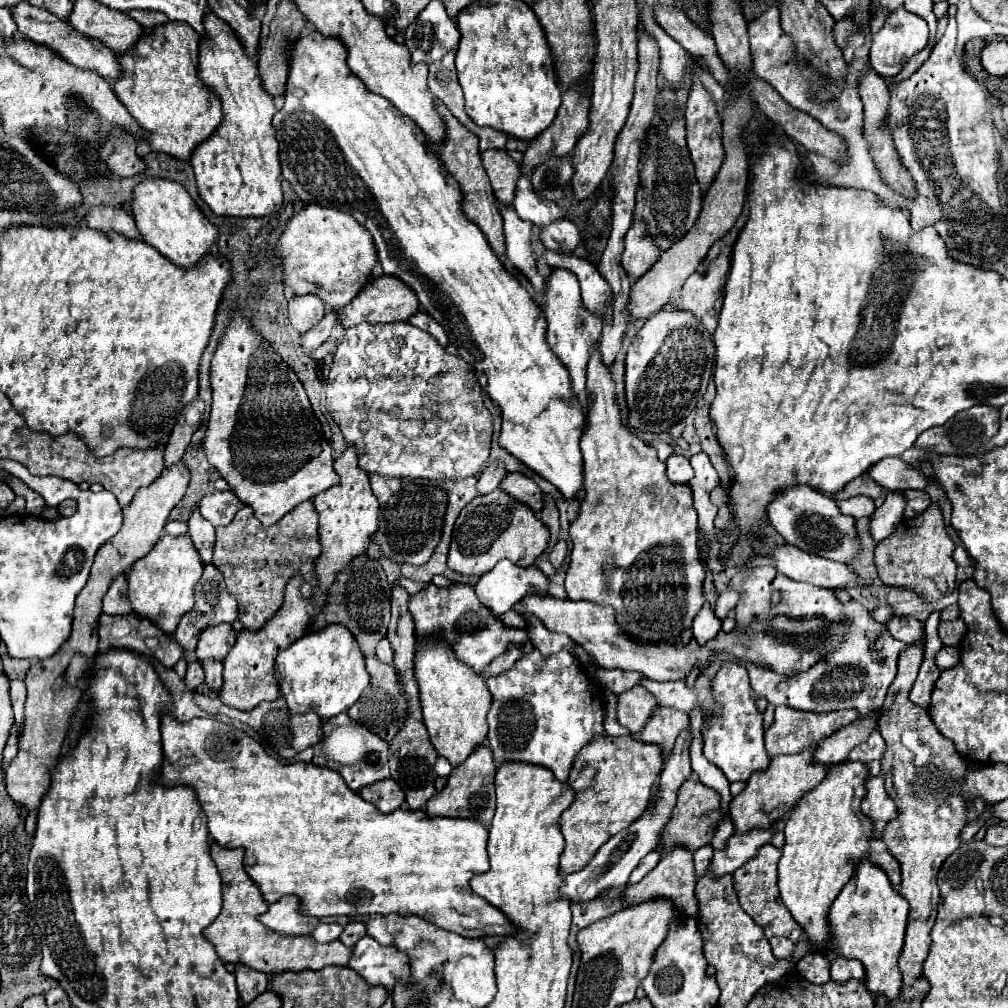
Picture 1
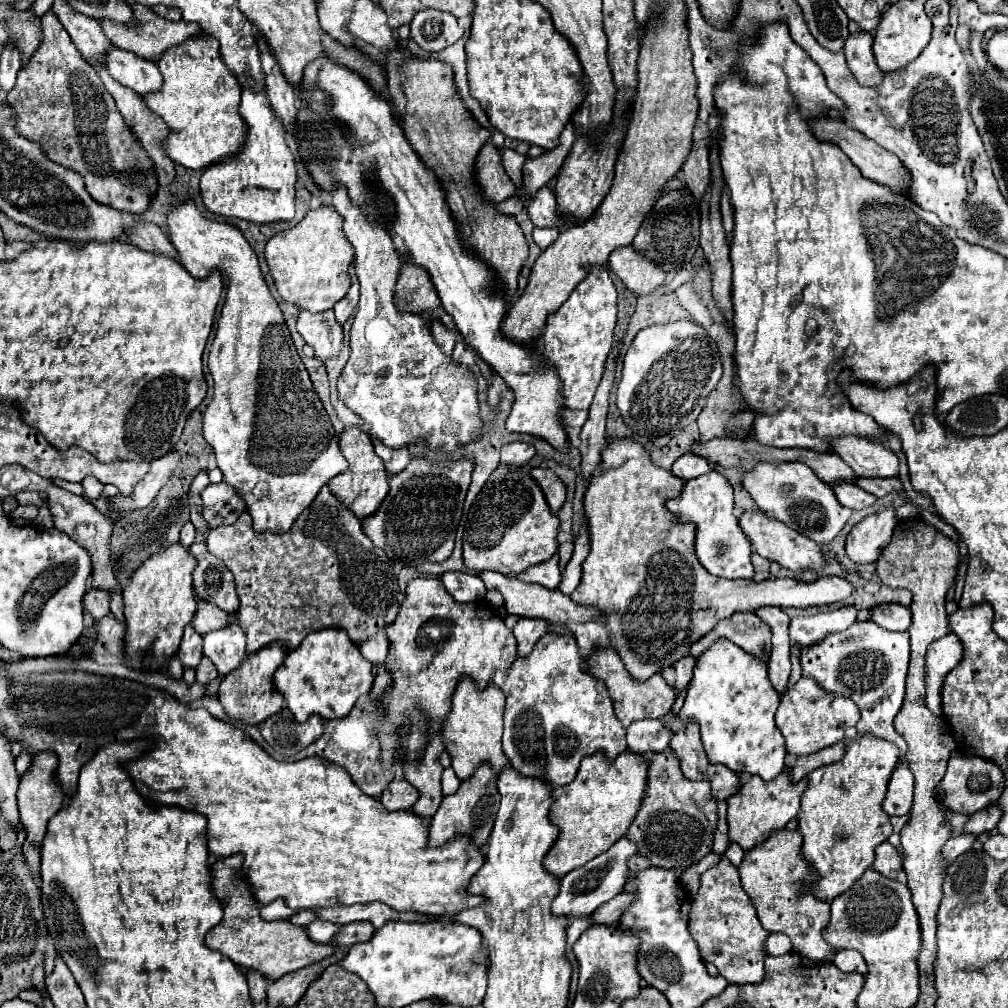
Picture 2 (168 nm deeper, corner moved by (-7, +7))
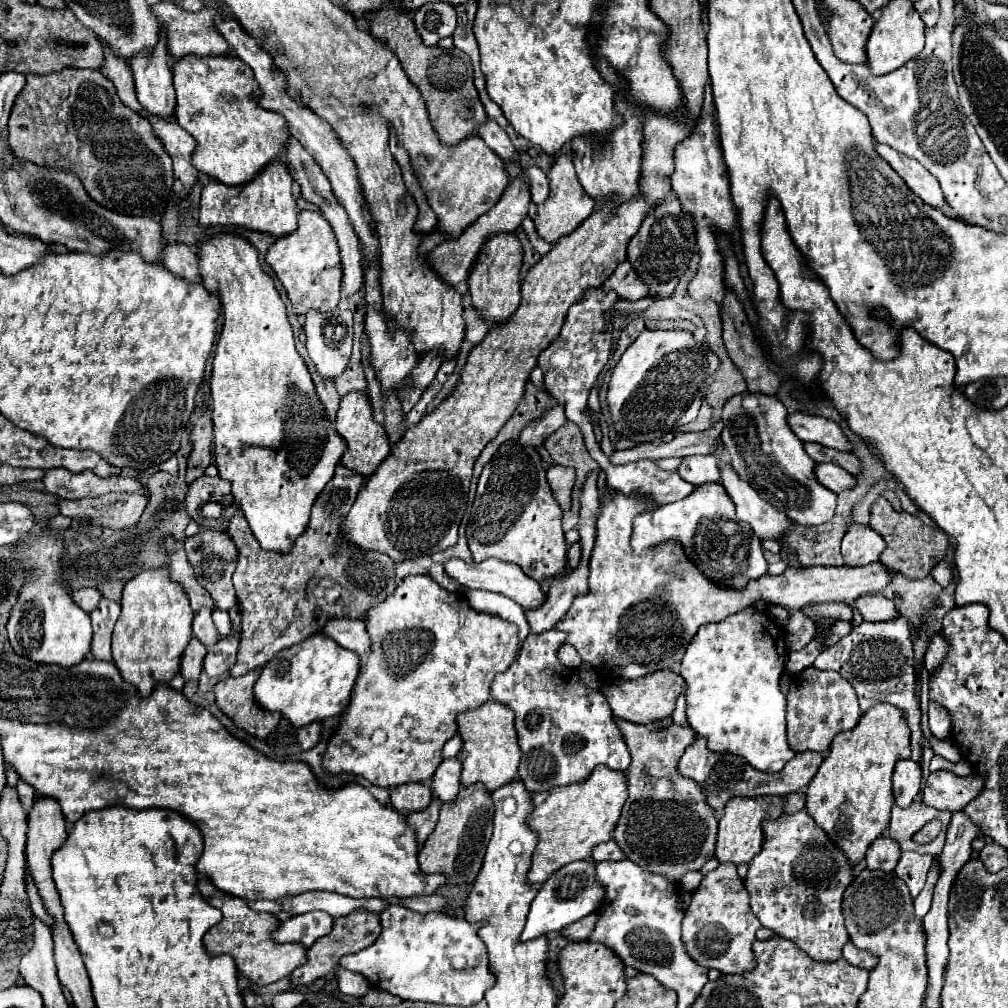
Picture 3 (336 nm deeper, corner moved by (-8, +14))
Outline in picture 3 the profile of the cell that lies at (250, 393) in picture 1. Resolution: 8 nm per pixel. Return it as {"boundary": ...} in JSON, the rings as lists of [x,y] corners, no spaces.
{"boundary":[[[219,233],[213,235],[213,239],[203,241],[197,245],[197,253],[199,253],[199,265],[201,265],[201,277],[203,277],[203,287],[207,287],[211,293],[219,295],[221,301],[221,311],[223,311],[223,331],[219,335],[217,341],[217,349],[215,349],[215,359],[213,359],[213,377],[209,381],[211,387],[211,413],[213,413],[213,425],[215,425],[215,457],[217,457],[217,469],[219,469],[219,477],[221,479],[229,479],[229,483],[233,485],[233,497],[235,503],[239,505],[239,509],[243,511],[255,539],[259,541],[259,545],[265,551],[275,551],[275,553],[291,553],[297,537],[307,529],[309,517],[311,517],[311,507],[317,499],[317,495],[323,491],[323,487],[327,485],[327,481],[333,477],[335,473],[335,465],[339,463],[339,459],[343,457],[345,441],[339,437],[339,433],[333,429],[333,423],[327,421],[325,409],[315,393],[309,369],[305,365],[305,361],[301,359],[301,355],[295,349],[295,339],[293,339],[293,329],[287,321],[287,313],[285,313],[285,303],[281,301],[273,279],[261,269],[259,265],[259,257],[257,257],[257,249],[247,243],[243,237],[237,237],[233,233]]]}

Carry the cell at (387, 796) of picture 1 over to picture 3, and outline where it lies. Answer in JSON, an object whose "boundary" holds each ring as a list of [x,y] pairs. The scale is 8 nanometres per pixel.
{"boundary":[[[403,783],[391,789],[391,807],[399,813],[415,813],[427,809],[433,795],[423,783]]]}

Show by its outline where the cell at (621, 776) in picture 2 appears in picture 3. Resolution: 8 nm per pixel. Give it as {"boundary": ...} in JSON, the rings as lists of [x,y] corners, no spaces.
{"boundary":[[[599,767],[583,785],[555,787],[543,795],[533,795],[533,811],[527,817],[527,825],[537,831],[539,843],[533,853],[531,869],[527,873],[527,883],[539,887],[549,875],[573,861],[583,861],[591,857],[595,843],[605,843],[619,821],[623,803],[627,801],[627,781],[625,773],[615,773],[613,769]]]}

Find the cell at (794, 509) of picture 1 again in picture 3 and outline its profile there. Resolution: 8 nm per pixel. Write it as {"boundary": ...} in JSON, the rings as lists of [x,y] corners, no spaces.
{"boundary":[[[763,393],[735,395],[723,407],[721,421],[725,429],[721,439],[739,477],[743,477],[765,501],[801,525],[821,525],[833,519],[837,495],[817,483],[813,475],[815,461],[805,453],[803,443],[789,429],[787,415],[789,411],[777,397]]]}

